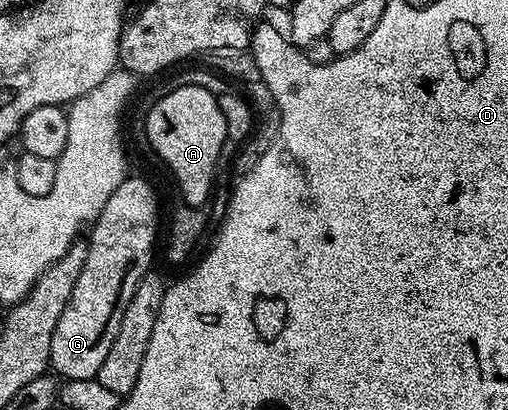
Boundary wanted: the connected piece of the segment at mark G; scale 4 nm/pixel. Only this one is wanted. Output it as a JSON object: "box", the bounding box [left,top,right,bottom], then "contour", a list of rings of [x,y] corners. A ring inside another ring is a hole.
{"box":[50,176,158,381],"contour":[[[127,176],[108,195],[108,203],[94,218],[89,233],[84,271],[80,271],[80,279],[72,287],[72,299],[68,299],[68,307],[64,307],[64,315],[52,331],[50,369],[68,381],[98,376],[100,363],[108,356],[116,331],[120,331],[124,307],[128,307],[136,283],[151,268],[154,240],[158,237],[158,197],[153,187],[142,177]]]}

